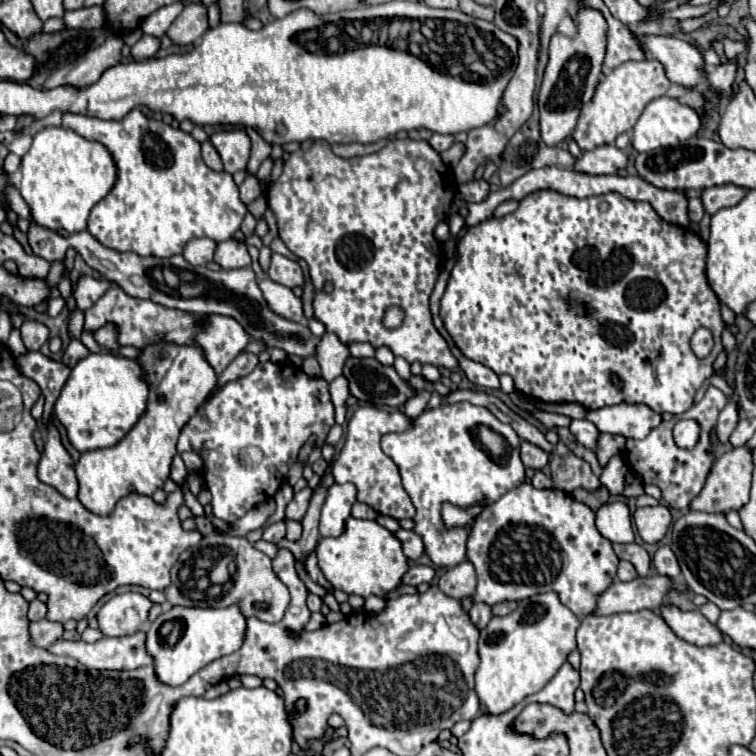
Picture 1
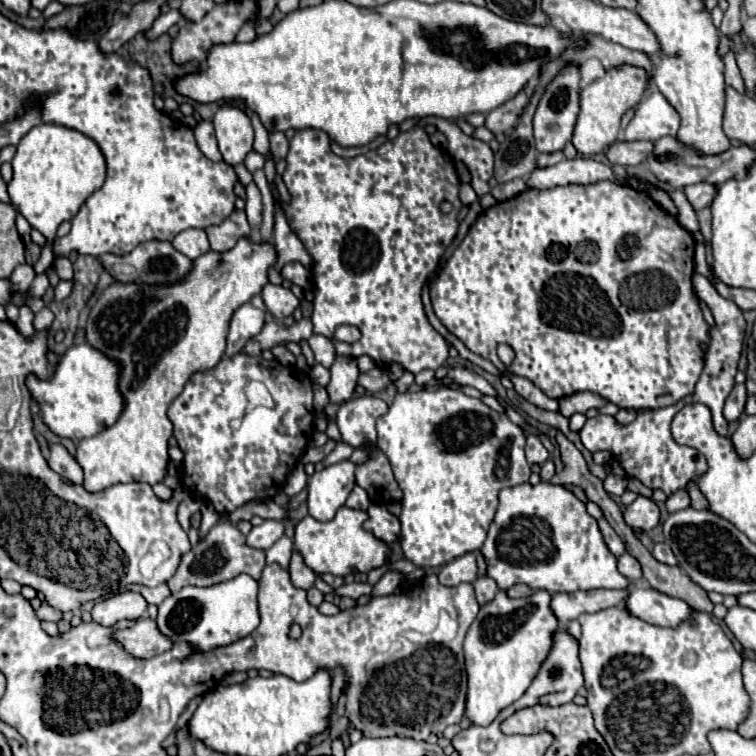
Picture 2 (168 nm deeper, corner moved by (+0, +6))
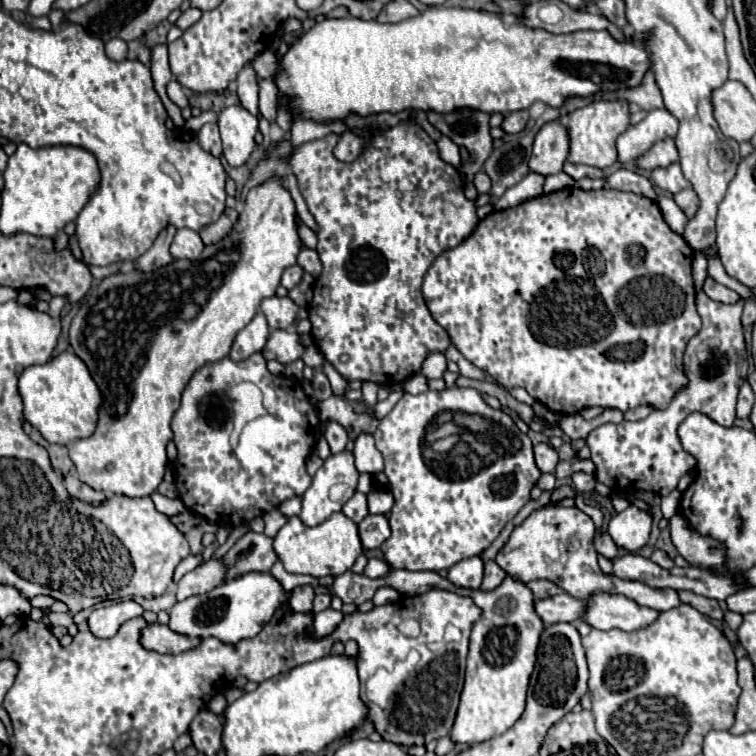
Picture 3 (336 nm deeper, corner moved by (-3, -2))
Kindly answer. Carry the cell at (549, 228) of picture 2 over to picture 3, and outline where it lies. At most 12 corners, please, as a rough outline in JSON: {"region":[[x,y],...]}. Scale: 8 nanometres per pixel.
{"region":[[565,188],[423,282],[551,412],[667,408],[701,328],[657,202]]}

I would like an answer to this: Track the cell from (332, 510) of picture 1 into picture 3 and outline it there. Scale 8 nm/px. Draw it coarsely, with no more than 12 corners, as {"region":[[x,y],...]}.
{"region":[[351,452],[331,454],[303,494],[299,518],[319,526],[355,494]]}

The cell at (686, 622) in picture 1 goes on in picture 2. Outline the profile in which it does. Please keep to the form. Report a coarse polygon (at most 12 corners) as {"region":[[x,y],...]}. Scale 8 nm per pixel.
{"region":[[648,586],[630,588],[632,616],[676,628],[692,618],[688,604]]}

